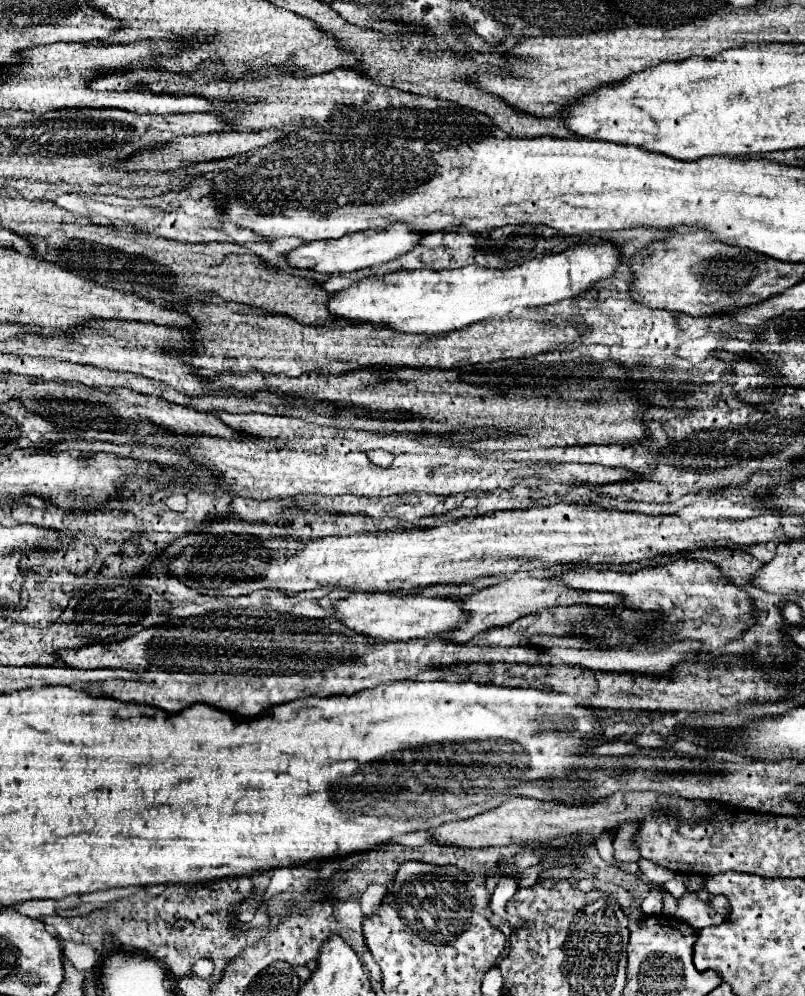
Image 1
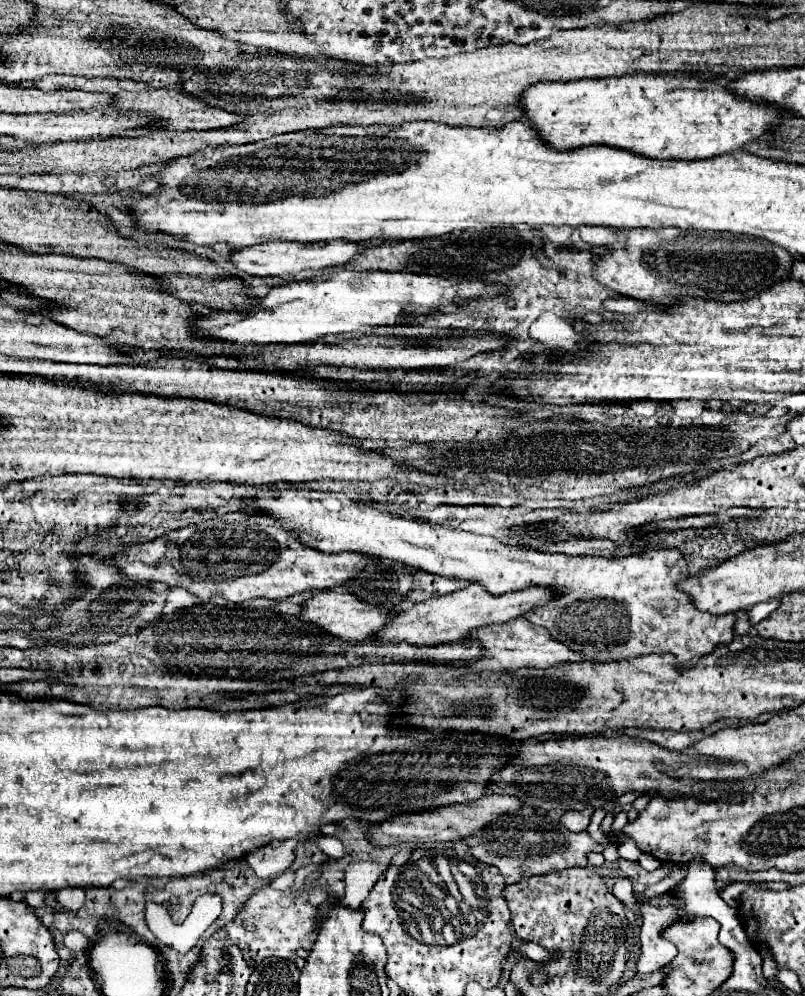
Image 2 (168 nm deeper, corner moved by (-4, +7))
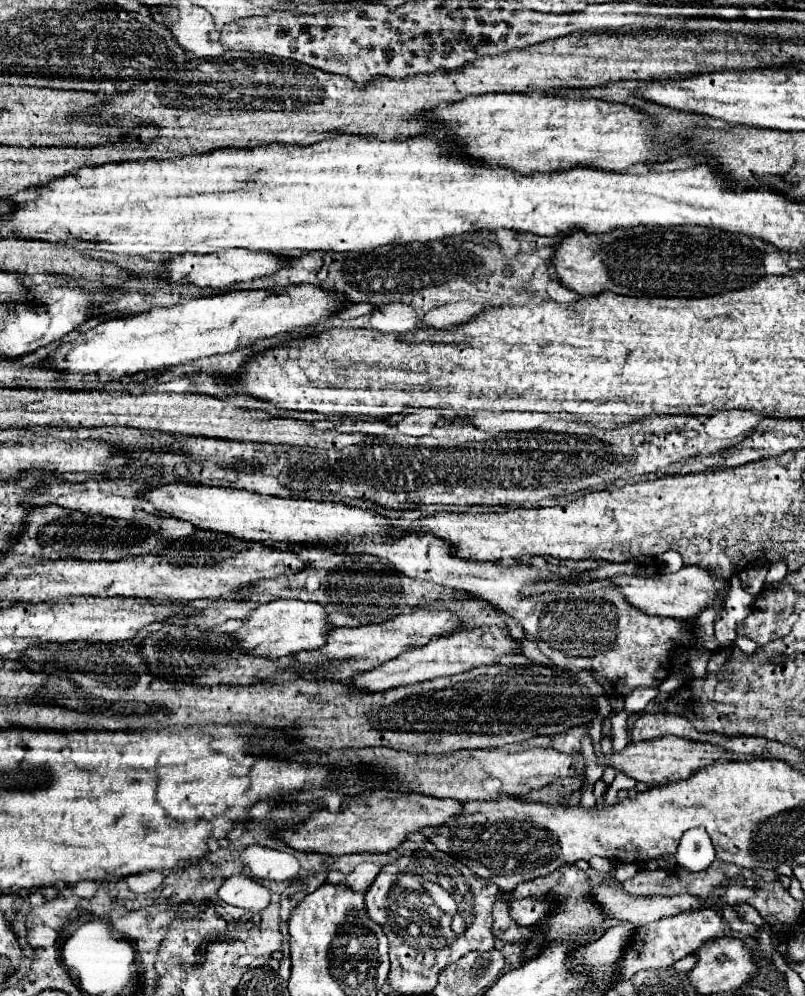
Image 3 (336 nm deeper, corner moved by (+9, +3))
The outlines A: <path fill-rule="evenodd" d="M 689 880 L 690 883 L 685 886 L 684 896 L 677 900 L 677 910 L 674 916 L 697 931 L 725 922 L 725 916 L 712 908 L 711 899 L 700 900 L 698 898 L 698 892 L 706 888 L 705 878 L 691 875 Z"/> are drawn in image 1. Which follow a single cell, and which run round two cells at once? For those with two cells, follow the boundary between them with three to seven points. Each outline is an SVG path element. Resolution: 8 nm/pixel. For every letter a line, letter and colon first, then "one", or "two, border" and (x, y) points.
A: one

